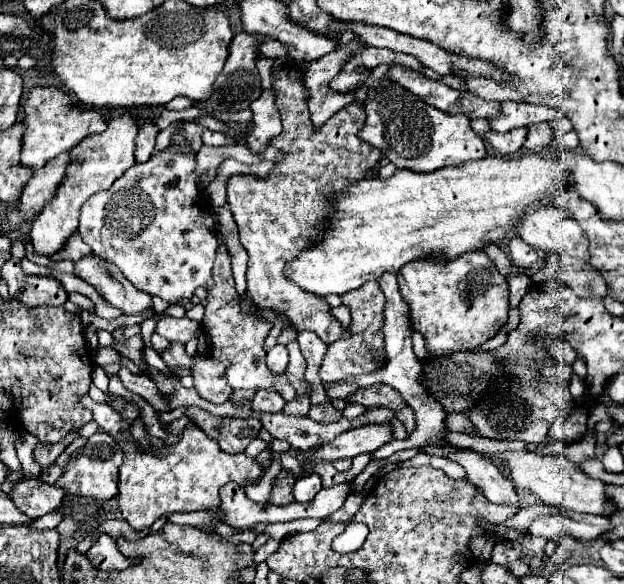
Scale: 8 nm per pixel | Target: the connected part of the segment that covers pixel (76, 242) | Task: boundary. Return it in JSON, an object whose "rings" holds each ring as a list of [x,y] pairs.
{"rings":[[[72,234],[72,240],[66,242],[66,250],[62,254],[56,254],[52,260],[82,260],[84,256],[92,254],[92,250],[84,244],[84,240],[80,238],[80,234]]]}

